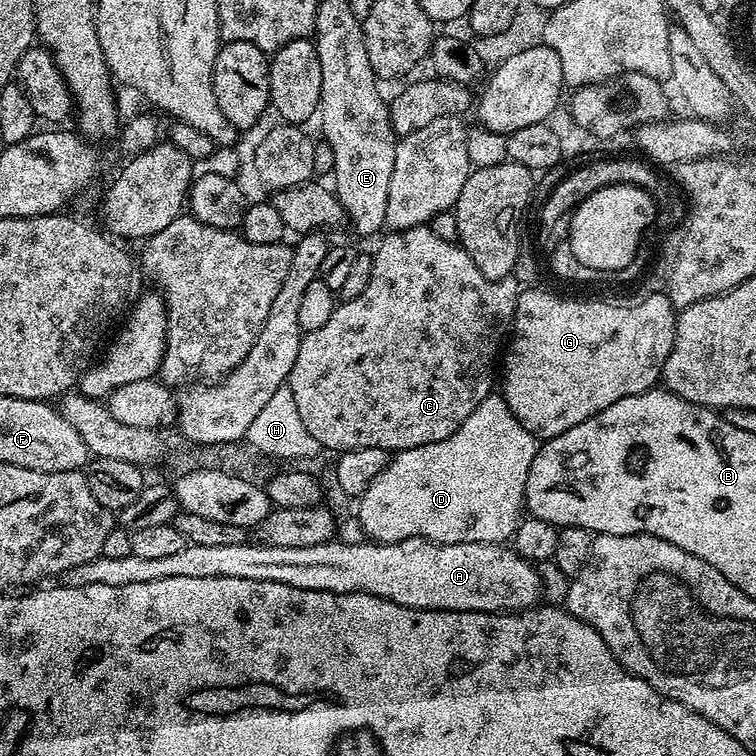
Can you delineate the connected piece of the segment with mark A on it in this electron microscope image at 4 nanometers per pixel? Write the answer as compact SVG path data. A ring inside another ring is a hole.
M407 536L396 544L375 542L345 542L333 538L314 546L274 546L263 542L249 542L234 546L194 546L187 544L174 554L162 558L138 558L131 554L108 556L101 554L80 566L59 573L63 587L130 586L134 582L154 582L158 578L254 578L254 582L282 582L302 590L319 592L365 592L386 598L398 606L438 610L439 612L502 612L511 614L525 611L542 596L540 573L529 561L523 560L511 547L504 544L435 544L425 536Z

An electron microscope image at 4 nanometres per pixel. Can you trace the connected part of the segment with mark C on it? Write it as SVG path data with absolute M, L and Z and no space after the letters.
M431 227L401 228L387 233L389 236L371 253L372 269L370 282L366 282L366 290L358 294L358 298L337 303L334 314L318 330L303 333L298 346L298 358L294 358L294 366L288 375L287 388L294 394L294 403L298 406L298 415L306 426L309 437L316 440L332 454L349 452L350 450L366 450L366 446L374 446L386 450L390 454L405 452L414 446L426 446L430 442L442 442L442 438L450 438L470 414L482 402L482 398L493 395L492 383L498 380L498 357L502 345L512 328L512 320L516 316L516 298L518 287L515 279L491 280L474 266L470 254L461 248L459 243L451 244L438 238Z

